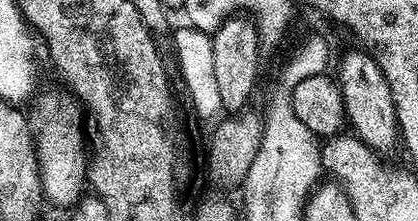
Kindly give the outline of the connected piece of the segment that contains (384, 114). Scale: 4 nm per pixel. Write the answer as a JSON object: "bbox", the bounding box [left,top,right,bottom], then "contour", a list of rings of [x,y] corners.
{"bbox":[337,50,400,152],"contour":[[[366,50],[347,52],[339,60],[337,83],[343,95],[343,105],[354,135],[364,140],[371,148],[383,152],[391,148],[400,139],[399,119],[395,113],[393,94],[389,82],[381,74],[377,62]]]}

